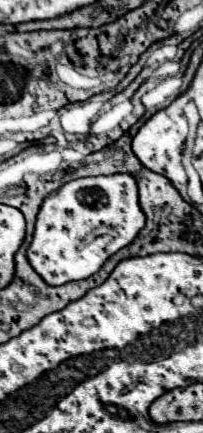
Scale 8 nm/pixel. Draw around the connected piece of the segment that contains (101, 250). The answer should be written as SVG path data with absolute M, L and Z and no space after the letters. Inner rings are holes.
M117 173L68 181L44 199L36 219L34 239L28 247L28 261L48 285L88 279L100 271L108 257L132 243L144 221L134 175ZM100 225L108 225L114 233L98 233L96 229Z

